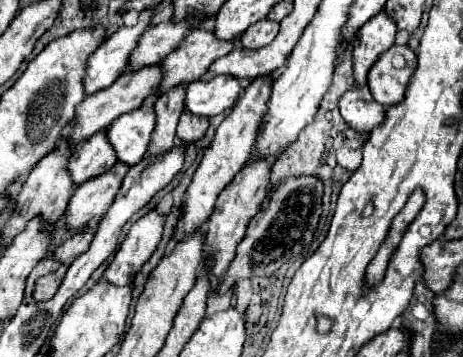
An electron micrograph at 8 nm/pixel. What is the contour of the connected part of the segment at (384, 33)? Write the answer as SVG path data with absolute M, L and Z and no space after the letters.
M385 10L365 22L365 26L359 30L359 44L353 48L353 68L357 86L367 82L367 72L379 58L379 54L383 54L389 46L395 44L395 32L397 26L389 18L389 14L385 14Z

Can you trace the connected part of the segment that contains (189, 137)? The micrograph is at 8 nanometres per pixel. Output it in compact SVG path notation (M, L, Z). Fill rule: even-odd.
M189 112L181 114L179 118L179 124L177 124L177 136L183 140L183 142L195 142L195 140L201 140L207 132L207 126L209 126L209 120L207 118L201 118L201 116L193 116Z

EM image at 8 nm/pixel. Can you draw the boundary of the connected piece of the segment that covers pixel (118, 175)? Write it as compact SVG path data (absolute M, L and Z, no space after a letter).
M117 162L111 170L93 178L75 188L73 198L69 200L69 208L65 210L65 228L67 230L81 230L91 220L103 218L117 196L121 182L127 174L129 166Z

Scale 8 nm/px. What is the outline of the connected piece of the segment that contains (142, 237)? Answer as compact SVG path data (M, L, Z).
M151 210L149 214L139 218L131 226L131 230L125 236L125 240L121 242L121 246L117 248L115 258L107 266L103 278L115 286L129 284L133 280L133 276L139 272L139 268L155 252L155 248L161 240L161 234L163 234L163 224L165 224L165 216L157 214L155 210Z

